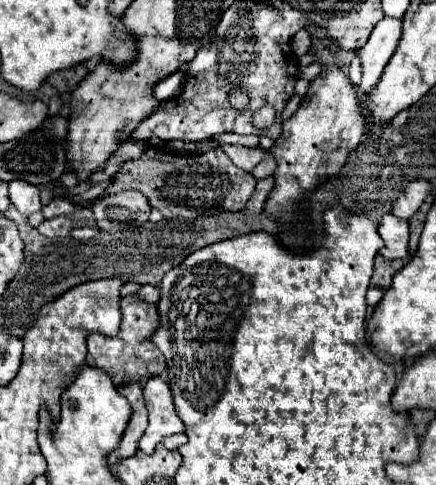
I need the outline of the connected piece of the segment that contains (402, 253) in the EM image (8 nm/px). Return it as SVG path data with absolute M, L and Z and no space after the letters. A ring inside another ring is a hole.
M387 213L383 215L381 223L379 223L379 235L385 241L385 247L379 251L379 255L383 255L387 261L393 259L409 259L409 223Z

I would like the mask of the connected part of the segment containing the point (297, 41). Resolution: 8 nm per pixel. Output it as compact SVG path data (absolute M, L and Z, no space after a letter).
M301 29L301 31L293 37L293 41L291 41L291 47L293 47L295 55L299 55L299 57L307 53L309 45L311 45L311 33L309 33L307 29Z

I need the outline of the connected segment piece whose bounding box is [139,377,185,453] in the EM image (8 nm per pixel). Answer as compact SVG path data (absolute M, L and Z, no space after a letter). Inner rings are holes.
M151 377L143 387L143 397L149 411L149 427L139 441L139 449L143 453L153 453L155 445L161 443L163 437L181 433L185 425L175 413L171 389L165 381L161 381L159 377Z

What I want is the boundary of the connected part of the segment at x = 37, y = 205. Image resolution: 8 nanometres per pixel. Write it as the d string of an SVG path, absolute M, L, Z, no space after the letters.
M11 181L9 197L11 197L11 203L17 207L17 211L21 211L27 217L43 207L39 201L39 189L25 181Z

